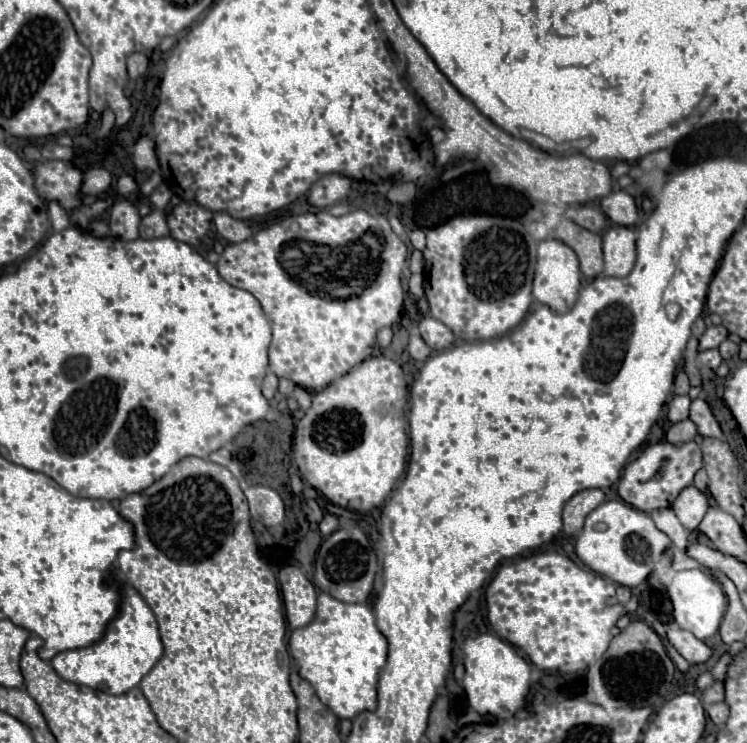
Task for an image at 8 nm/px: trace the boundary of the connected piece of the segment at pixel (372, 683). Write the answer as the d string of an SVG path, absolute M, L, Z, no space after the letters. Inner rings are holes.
M328 593L318 595L318 609L316 617L310 625L294 629L288 639L290 653L294 661L298 663L298 673L304 677L316 691L316 695L338 715L340 719L352 719L358 713L366 709L376 707L376 683L378 683L378 673L386 663L386 653L388 653L388 641L386 637L378 631L376 627L376 617L372 609L364 603L342 603L334 599Z

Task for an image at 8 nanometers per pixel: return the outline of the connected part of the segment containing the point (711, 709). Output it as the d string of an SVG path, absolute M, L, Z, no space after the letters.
M714 703L714 705L708 705L706 711L708 711L710 719L712 719L718 727L722 727L722 725L726 723L726 719L728 719L728 707L726 707L726 703Z

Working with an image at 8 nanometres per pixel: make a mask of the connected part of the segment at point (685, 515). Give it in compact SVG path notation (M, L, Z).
M688 485L686 489L680 491L680 495L676 497L676 501L672 503L672 509L676 513L676 517L680 519L680 523L692 531L698 527L698 523L702 521L702 517L706 515L710 507L710 499L706 493L702 493L700 489L696 489L694 485Z

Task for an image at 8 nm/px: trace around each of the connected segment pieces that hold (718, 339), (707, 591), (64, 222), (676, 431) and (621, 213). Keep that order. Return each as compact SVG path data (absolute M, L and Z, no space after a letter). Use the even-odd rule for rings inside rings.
M712 325L712 327L708 327L706 331L704 331L704 335L700 337L700 343L698 343L698 349L700 351L704 351L704 349L714 349L714 347L718 347L724 339L728 337L728 329L726 327L722 327L722 325Z
M700 569L676 573L672 585L668 587L668 595L674 605L674 621L680 629L694 633L698 639L708 639L718 631L726 609L726 595L722 593L722 587L710 573L704 573Z
M56 201L47 204L49 218L53 230L59 232L70 225L69 213Z
M690 419L682 421L682 423L676 423L668 429L666 433L666 441L672 443L672 445L682 445L682 443L688 443L696 437L696 427Z
M614 191L600 201L602 213L616 225L634 225L636 223L636 203L626 191Z

